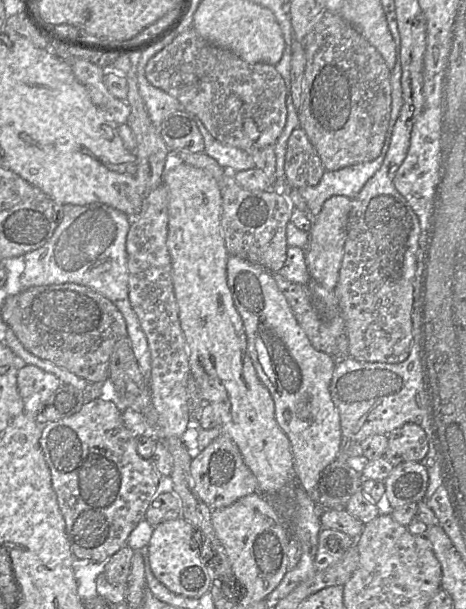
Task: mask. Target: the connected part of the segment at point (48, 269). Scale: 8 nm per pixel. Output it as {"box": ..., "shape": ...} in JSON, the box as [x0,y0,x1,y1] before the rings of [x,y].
{"box":[20,203,151,386],"shape":[[[92,203],[92,204],[85,205],[85,206],[67,204],[67,205],[63,206],[62,220],[58,224],[58,226],[55,229],[51,238],[40,248],[33,250],[31,252],[28,252],[24,255],[25,268],[24,268],[23,273],[20,276],[20,284],[22,285],[23,288],[27,289],[30,287],[43,286],[43,285],[75,283],[75,284],[88,286],[95,292],[98,292],[98,293],[102,294],[103,296],[105,296],[107,299],[109,299],[116,306],[116,308],[122,313],[122,315],[126,321],[127,337],[129,339],[135,360],[139,366],[139,369],[140,369],[142,375],[144,376],[145,380],[147,382],[149,382],[149,386],[150,386],[151,354],[150,354],[149,347],[148,347],[147,337],[140,326],[140,322],[130,304],[129,296],[128,296],[129,290],[128,290],[128,262],[127,262],[127,252],[126,252],[126,239],[127,239],[127,235],[128,235],[129,229],[130,229],[130,226],[131,226],[131,218],[129,218],[125,213],[123,213],[115,208],[112,208],[108,205],[105,205],[105,204]]]}

